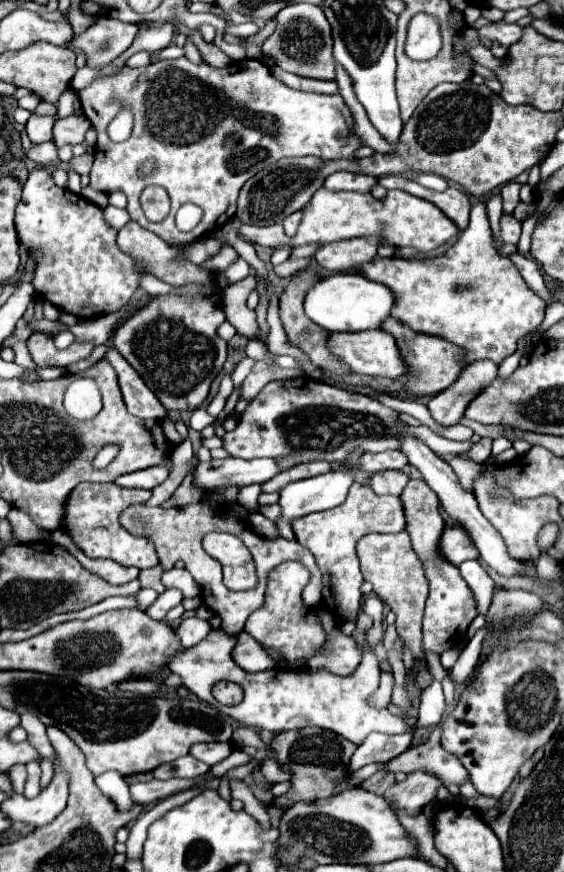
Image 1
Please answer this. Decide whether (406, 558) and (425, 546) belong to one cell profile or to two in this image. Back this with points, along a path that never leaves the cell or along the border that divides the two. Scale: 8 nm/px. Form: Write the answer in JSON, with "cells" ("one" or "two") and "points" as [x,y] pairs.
{"cells":"two","points":[[406,530],[412,539],[412,547],[420,558],[426,579],[429,581],[429,595],[425,602],[423,614],[423,636]]}

